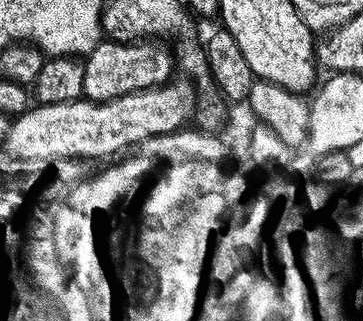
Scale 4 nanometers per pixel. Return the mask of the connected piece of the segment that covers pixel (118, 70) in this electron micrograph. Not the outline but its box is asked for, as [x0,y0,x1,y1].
[82,41,174,103]

